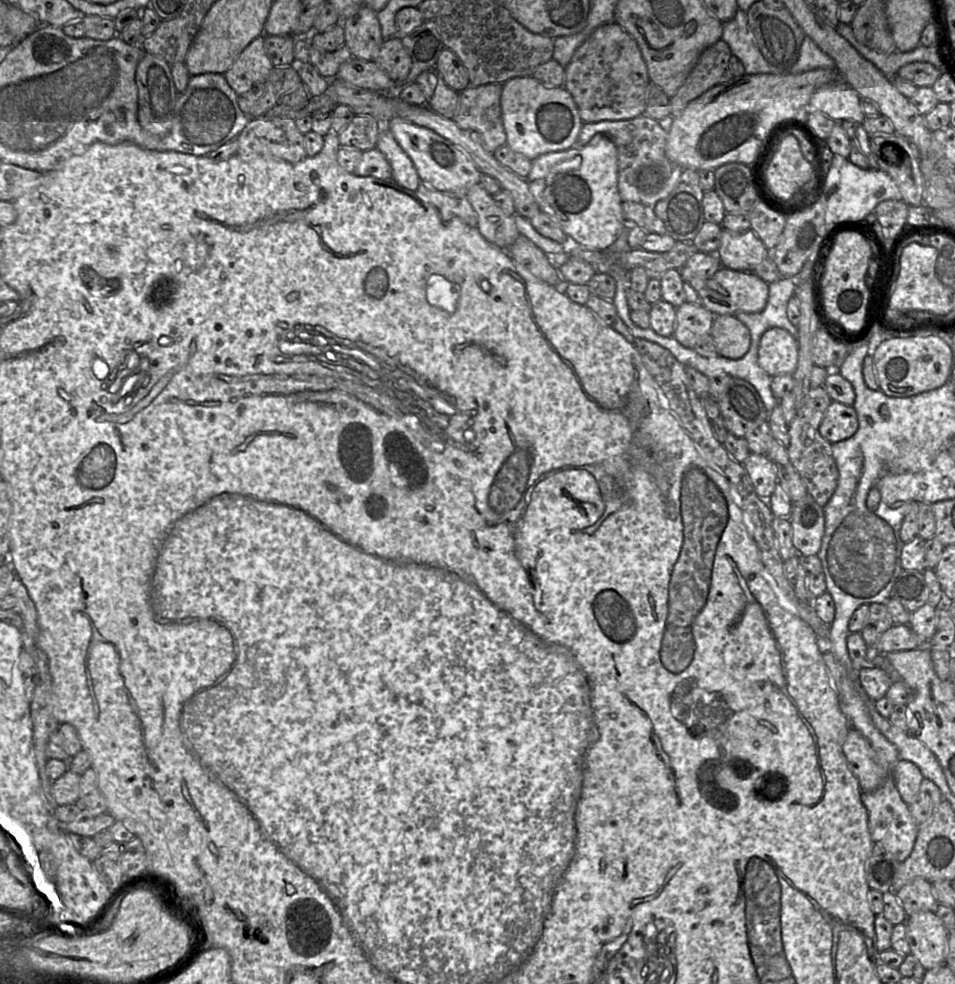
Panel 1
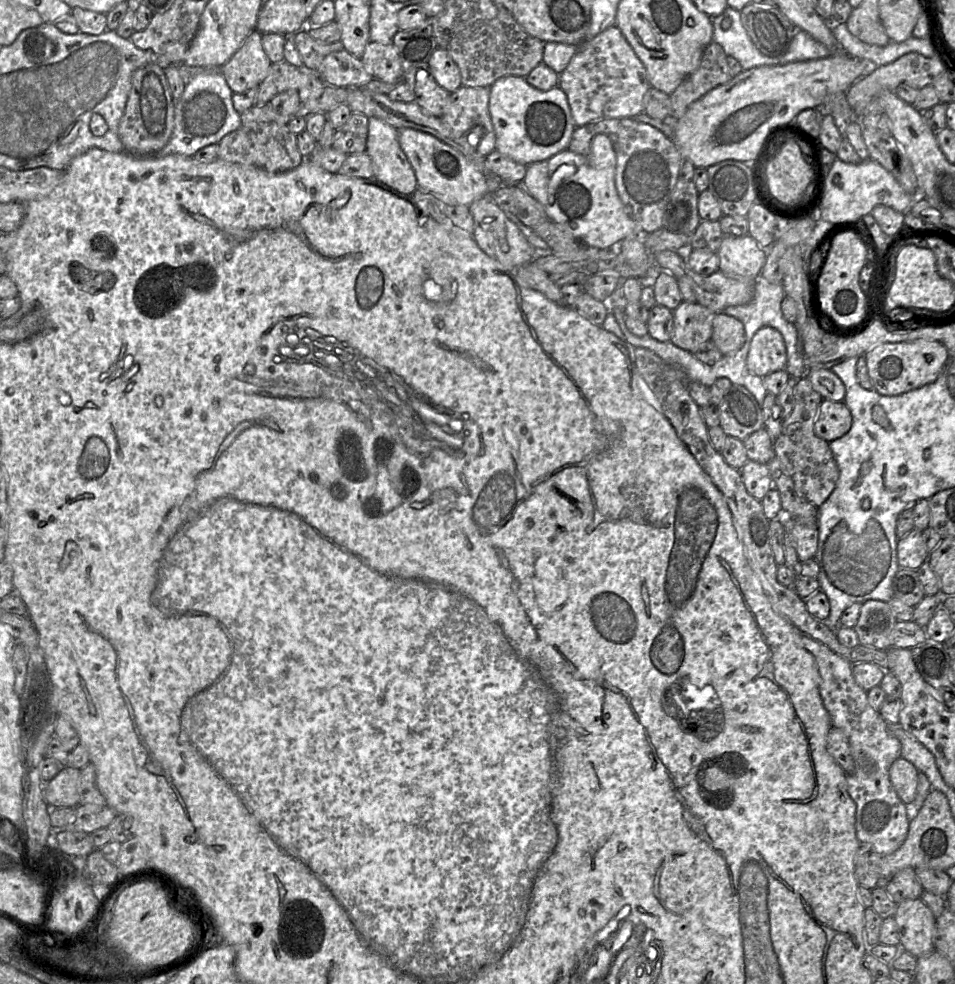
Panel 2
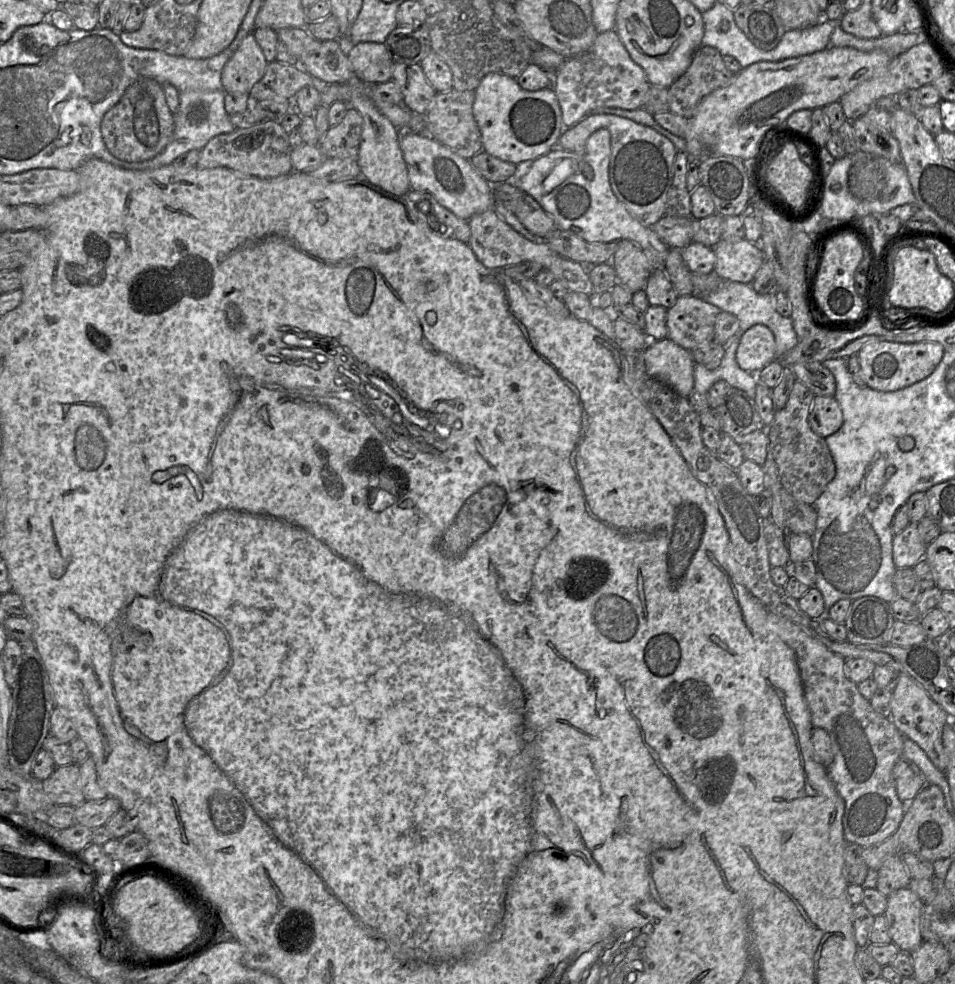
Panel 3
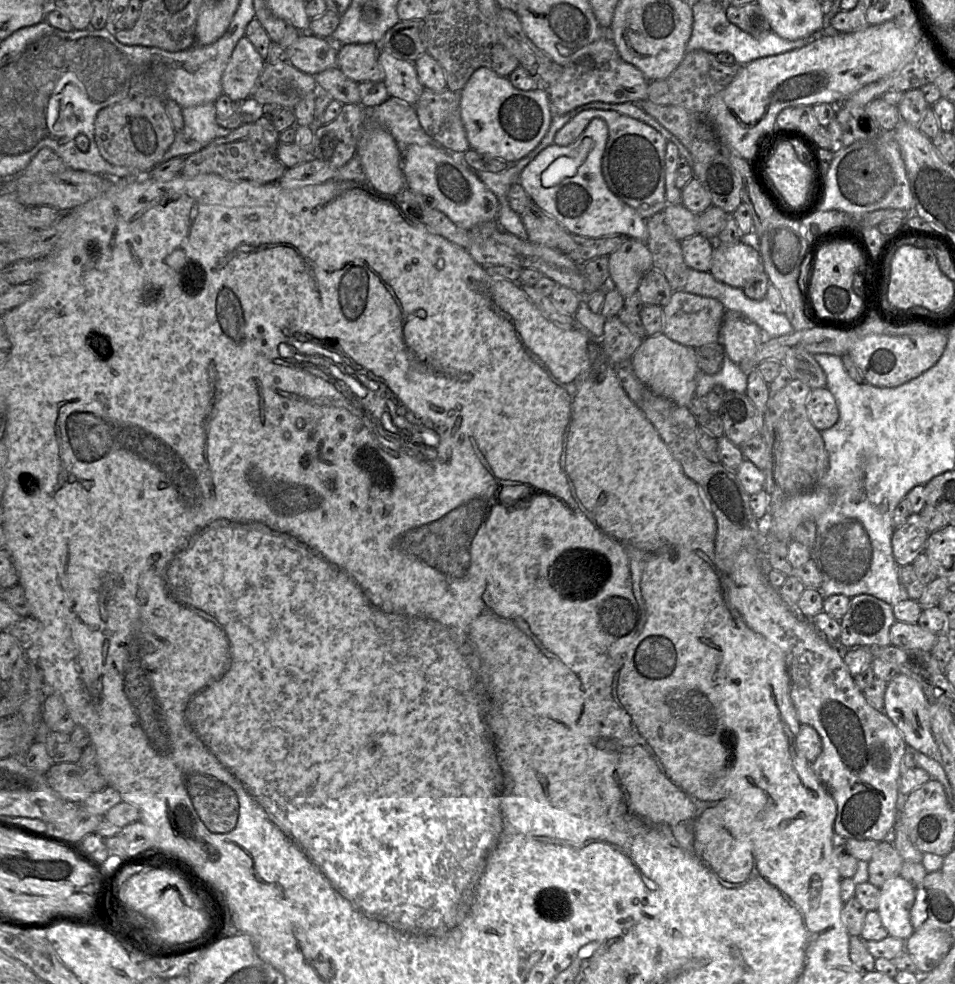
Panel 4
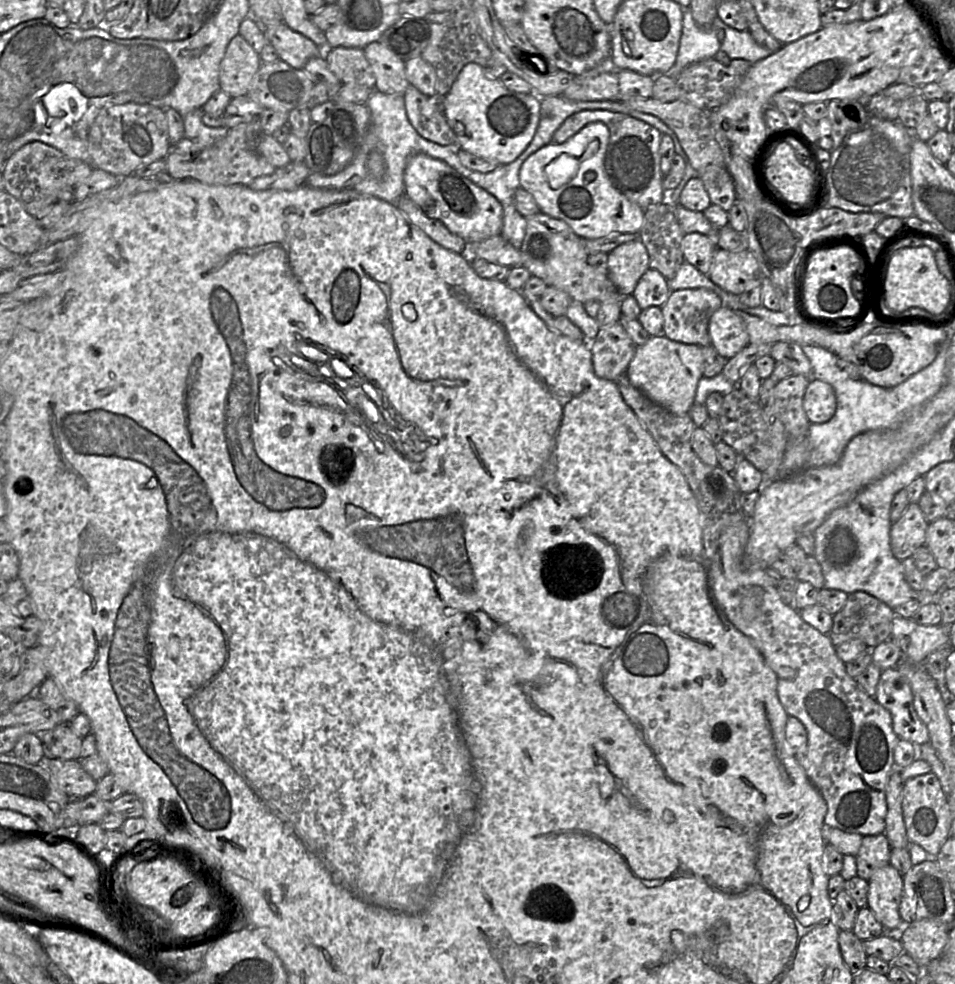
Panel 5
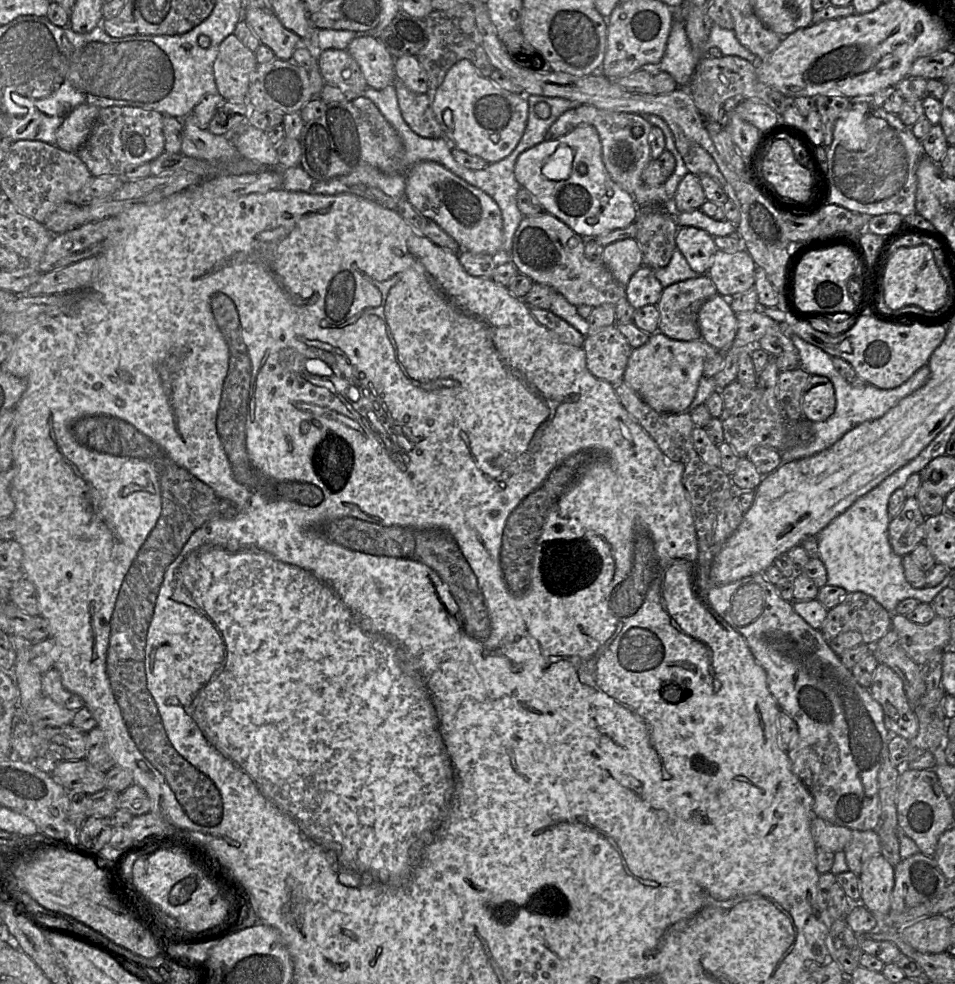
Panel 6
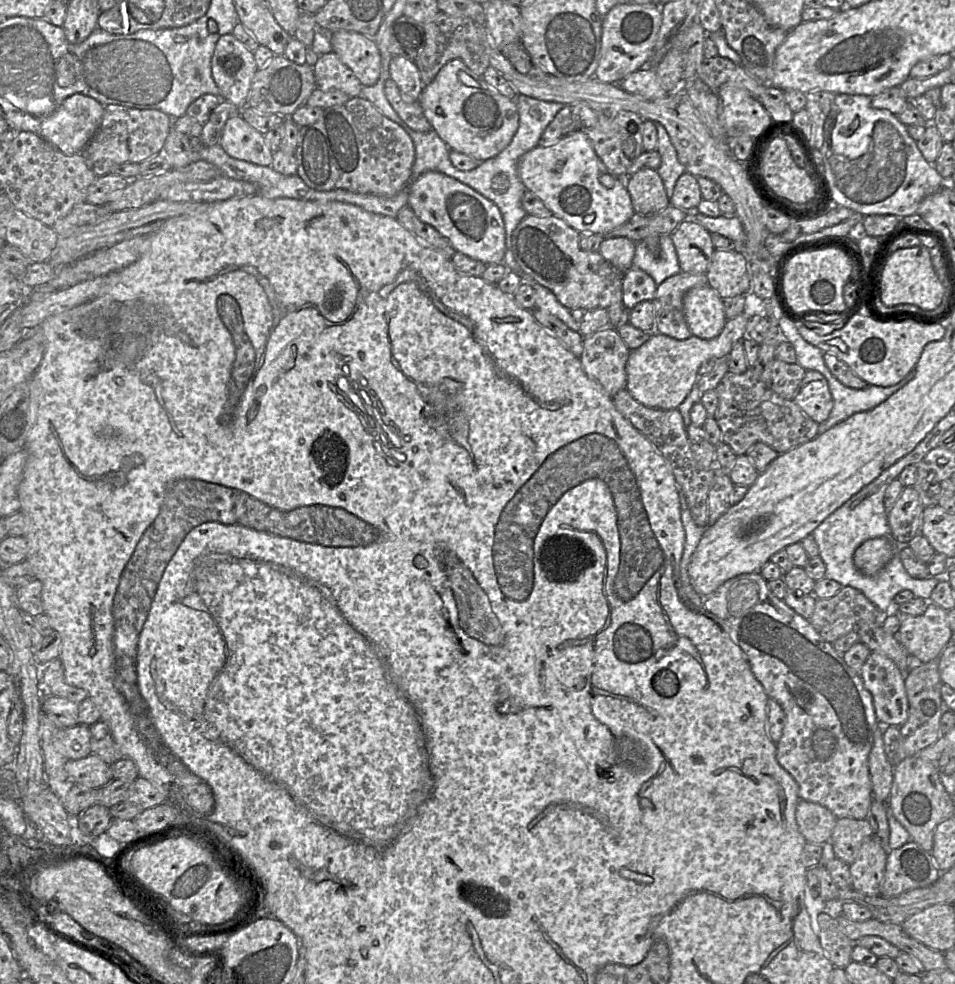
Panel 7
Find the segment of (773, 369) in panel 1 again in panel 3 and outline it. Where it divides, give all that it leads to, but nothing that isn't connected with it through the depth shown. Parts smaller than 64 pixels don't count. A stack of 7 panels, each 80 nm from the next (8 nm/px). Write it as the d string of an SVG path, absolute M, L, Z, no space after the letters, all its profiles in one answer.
M754 325L741 335L736 351L736 361L741 369L757 373L775 360L775 337L767 326Z

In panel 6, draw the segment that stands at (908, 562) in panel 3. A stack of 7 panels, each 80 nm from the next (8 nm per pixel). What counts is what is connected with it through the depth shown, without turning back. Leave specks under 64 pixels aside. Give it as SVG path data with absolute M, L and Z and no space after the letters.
M908 497L901 512L889 522L889 540L897 555L911 554L924 541L926 518L917 498Z

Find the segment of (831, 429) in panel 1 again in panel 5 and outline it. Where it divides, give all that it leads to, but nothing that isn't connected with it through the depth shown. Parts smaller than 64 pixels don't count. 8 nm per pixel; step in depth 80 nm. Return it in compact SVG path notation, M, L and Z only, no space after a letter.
M810 379L805 391L803 406L811 423L828 422L837 410L837 400L833 387L822 380Z

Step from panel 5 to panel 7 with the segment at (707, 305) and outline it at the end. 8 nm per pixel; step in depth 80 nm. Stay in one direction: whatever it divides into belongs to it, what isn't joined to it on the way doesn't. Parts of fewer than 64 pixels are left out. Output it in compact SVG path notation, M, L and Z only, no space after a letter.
M679 272L657 286L652 300L656 312L655 331L677 340L692 336L683 311L683 297L691 288L708 285L706 274Z

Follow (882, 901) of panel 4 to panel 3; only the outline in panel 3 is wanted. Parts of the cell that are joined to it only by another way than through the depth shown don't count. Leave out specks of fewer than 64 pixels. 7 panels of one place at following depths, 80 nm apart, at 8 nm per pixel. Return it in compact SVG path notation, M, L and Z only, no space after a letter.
M909 887L886 896L884 916L892 942L907 953L912 953L924 941L920 921L925 903Z

